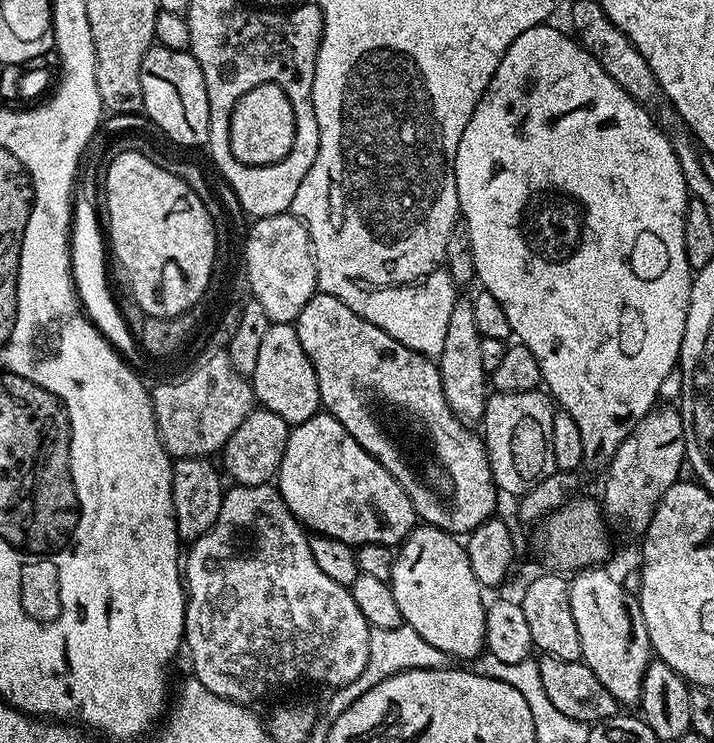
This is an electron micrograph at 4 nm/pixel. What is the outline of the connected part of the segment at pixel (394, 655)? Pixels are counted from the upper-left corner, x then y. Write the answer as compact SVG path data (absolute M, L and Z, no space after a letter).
M403 623L396 629L372 628L370 658L366 662L366 670L362 670L362 674L358 674L354 682L344 684L329 695L332 696L328 700L329 717L342 715L355 700L366 694L366 690L378 686L378 682L382 682L388 676L419 668L447 668L449 664L450 658L445 652L438 650L438 646L430 646L430 642L426 642L426 638L422 638L422 634L418 634L418 630L414 630L408 624Z

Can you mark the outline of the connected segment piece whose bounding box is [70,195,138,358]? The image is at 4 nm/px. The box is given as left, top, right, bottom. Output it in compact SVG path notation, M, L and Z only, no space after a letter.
M77 195L72 210L70 229L70 247L72 250L72 278L76 285L76 294L89 320L95 324L105 340L125 358L132 358L138 352L138 340L128 329L112 292L108 289L108 268L104 265L106 256L106 236L102 231L102 220L96 217L96 208L88 196Z

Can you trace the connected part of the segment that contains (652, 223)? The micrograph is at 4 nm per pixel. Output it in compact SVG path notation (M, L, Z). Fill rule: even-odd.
M545 22L518 34L518 38L514 38L514 42L506 50L502 62L498 62L498 70L494 70L494 78L490 78L490 86L486 86L478 106L474 108L474 114L470 114L470 122L466 124L466 130L462 130L462 138L458 138L458 154L454 158L454 178L458 186L460 216L464 227L468 230L470 246L474 250L474 266L476 267L476 280L480 284L479 287L485 292L494 294L494 298L498 298L502 310L506 310L506 319L510 321L512 336L519 343L525 344L530 350L530 354L534 354L534 358L538 358L543 387L550 393L553 401L566 414L570 414L570 418L574 418L578 430L582 430L583 467L585 469L600 468L600 470L604 470L607 469L608 462L618 450L618 446L622 446L625 438L632 433L634 426L644 415L652 411L657 403L660 387L666 378L666 374L674 371L680 359L680 347L686 330L686 314L690 306L690 290L694 279L692 267L686 262L686 242L684 241L684 219L686 218L690 193L682 178L682 166L678 166L678 158L674 154L672 144L664 135L664 131L660 129L659 124L653 120L652 115L634 97L626 94L624 87L618 82L614 82L614 78L610 78L610 74L606 74L606 70L602 70L602 66L596 61L595 56L591 52L587 52L580 45L579 40L573 38L567 31L565 31L566 33L559 32L558 29L551 28L552 26L551 23Z

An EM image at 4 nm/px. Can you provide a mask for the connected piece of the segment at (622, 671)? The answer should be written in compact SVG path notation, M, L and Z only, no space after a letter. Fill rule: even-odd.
M597 566L577 571L568 585L570 610L574 610L574 626L580 635L580 659L598 674L598 682L614 694L617 705L636 706L640 702L647 666L654 659L652 643L639 599L627 592L623 583L606 569Z

